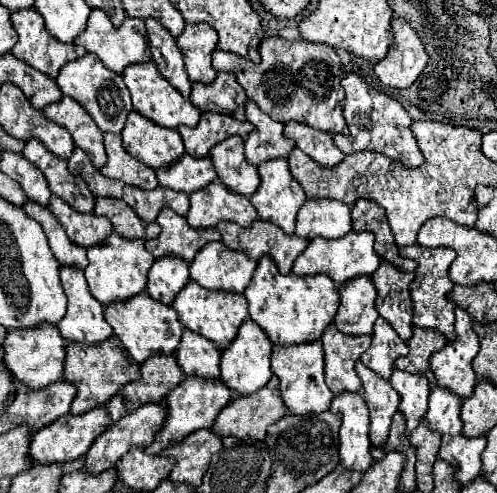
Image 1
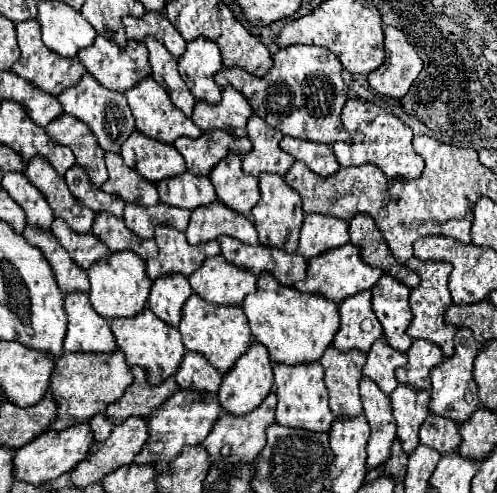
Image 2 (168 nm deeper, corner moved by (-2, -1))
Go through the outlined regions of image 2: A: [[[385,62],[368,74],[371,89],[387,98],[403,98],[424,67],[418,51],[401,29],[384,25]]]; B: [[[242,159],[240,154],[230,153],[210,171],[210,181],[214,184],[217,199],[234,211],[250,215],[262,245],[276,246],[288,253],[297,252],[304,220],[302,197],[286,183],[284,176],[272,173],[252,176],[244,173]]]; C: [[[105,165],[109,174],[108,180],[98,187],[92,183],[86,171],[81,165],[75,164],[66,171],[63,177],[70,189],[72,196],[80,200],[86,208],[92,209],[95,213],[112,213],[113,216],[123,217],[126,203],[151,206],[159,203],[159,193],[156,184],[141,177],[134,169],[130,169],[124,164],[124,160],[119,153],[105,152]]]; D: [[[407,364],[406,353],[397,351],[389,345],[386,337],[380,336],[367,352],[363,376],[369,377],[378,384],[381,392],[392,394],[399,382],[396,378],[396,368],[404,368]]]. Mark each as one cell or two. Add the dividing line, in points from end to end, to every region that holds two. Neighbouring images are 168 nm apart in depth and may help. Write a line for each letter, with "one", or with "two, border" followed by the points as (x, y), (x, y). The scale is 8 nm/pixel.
A: one
B: two, border (259, 176), (258, 189), (260, 195), (256, 204), (250, 210), (250, 214)
C: two, border (101, 187), (105, 192), (117, 194), (126, 202)
D: one

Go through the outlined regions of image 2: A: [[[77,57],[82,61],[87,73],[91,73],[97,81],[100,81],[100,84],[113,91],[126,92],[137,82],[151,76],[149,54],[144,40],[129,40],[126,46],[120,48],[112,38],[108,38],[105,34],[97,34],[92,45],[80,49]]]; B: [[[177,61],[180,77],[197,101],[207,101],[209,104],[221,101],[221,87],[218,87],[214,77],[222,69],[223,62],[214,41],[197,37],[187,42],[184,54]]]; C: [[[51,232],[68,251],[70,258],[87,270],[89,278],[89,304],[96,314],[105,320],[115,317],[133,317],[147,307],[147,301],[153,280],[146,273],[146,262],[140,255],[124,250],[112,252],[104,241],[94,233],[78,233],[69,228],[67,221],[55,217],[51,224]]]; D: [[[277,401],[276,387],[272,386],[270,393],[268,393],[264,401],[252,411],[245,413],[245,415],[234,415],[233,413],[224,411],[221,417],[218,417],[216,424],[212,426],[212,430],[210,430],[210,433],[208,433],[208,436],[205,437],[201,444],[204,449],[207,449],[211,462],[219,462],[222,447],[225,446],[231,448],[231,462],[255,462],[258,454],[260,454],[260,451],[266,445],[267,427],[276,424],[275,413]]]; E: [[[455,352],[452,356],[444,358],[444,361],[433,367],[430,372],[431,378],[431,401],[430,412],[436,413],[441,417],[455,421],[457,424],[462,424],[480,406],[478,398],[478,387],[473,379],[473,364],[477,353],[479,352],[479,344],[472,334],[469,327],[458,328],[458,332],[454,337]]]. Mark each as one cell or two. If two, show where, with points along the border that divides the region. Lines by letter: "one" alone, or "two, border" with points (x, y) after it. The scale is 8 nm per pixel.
A: one
B: one
C: two, border (113, 252), (107, 257), (99, 258), (86, 269)
D: one
E: one

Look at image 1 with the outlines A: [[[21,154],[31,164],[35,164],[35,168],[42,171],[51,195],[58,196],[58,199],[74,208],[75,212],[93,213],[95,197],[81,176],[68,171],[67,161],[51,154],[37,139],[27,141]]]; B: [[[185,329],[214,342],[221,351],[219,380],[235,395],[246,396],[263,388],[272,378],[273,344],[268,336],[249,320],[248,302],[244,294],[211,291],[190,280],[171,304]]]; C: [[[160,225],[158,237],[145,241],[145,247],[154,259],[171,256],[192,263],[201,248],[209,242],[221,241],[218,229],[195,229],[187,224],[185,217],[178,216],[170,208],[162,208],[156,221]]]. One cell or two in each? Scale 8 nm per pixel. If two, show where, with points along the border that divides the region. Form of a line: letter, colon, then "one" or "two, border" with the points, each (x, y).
A: one
B: two, border (248, 319), (239, 327), (233, 340), (221, 351)
C: one

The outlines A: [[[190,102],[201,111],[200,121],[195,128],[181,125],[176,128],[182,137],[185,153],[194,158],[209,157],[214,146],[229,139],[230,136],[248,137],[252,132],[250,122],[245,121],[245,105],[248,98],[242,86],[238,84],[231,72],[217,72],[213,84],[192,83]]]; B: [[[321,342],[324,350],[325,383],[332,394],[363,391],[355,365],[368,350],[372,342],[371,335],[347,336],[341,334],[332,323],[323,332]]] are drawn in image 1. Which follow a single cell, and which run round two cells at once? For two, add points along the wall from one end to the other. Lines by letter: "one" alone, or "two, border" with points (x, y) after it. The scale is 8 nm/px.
A: two, border (201, 112), (215, 111), (227, 113), (244, 121)
B: one

